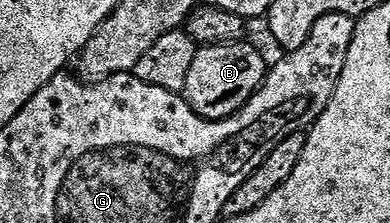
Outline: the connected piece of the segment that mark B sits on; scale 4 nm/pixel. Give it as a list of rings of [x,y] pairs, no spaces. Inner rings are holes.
[[[244,40],[233,44],[199,47],[197,56],[193,56],[193,65],[189,67],[189,76],[182,93],[189,108],[193,108],[197,116],[208,118],[210,122],[232,118],[259,91],[267,76],[269,62],[263,59],[257,47],[249,43]]]

